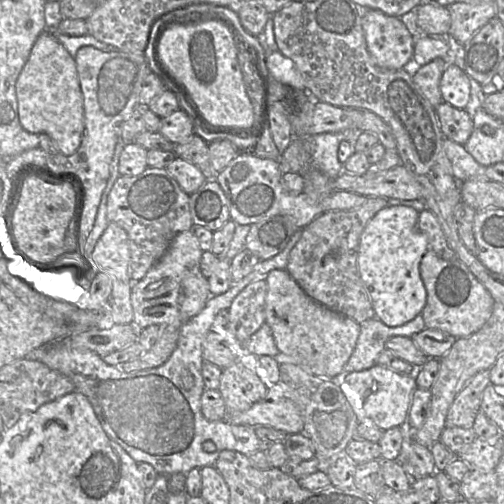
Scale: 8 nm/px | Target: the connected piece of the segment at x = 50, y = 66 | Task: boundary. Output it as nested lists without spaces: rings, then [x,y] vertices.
[[[49,29],[36,39],[18,76],[16,98],[18,118],[24,130],[46,134],[65,156],[76,152],[84,131],[83,95],[74,58]]]

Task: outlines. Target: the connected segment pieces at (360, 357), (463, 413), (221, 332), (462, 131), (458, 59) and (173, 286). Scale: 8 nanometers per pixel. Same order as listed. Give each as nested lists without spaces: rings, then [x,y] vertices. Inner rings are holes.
[[[421,315],[398,327],[387,327],[374,317],[366,320],[360,324],[356,346],[342,373],[330,379],[339,384],[346,374],[367,370],[377,365],[378,356],[384,350],[388,339],[392,337],[411,338],[424,329],[426,328]]]
[[[489,371],[476,374],[451,404],[446,416],[446,428],[472,428],[481,409],[483,392],[490,384]]]
[[[213,327],[203,342],[203,358],[225,369],[235,363],[244,353],[242,345],[227,327]]]
[[[442,102],[434,110],[444,136],[457,144],[464,145],[474,129],[469,112],[456,109],[445,102]]]
[[[423,36],[415,39],[412,57],[413,66],[422,66],[435,59],[454,64],[464,71],[463,45],[447,36]]]
[[[192,230],[177,234],[170,242],[164,255],[146,273],[143,279],[134,283],[131,289],[131,303],[133,308],[133,323],[140,329],[149,325],[183,324],[197,315],[212,296],[209,283],[201,271],[201,258],[203,251],[198,238]]]

